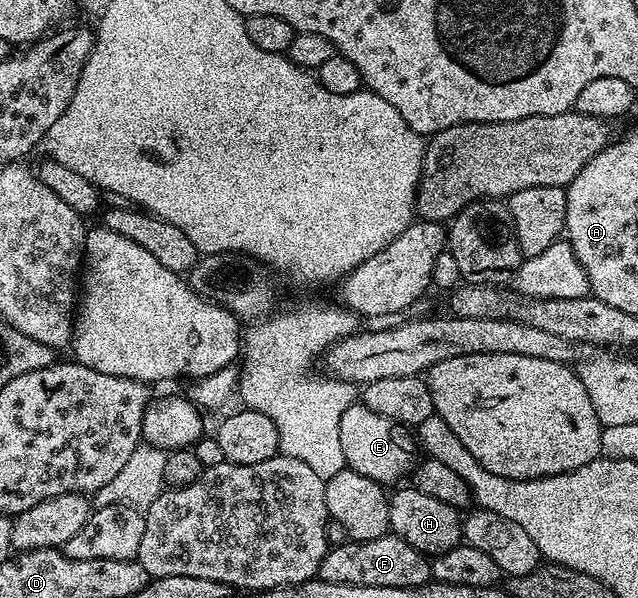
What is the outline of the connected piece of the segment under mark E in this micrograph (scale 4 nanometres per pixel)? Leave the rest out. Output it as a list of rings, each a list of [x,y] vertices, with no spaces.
[[[354,400],[347,412],[343,412],[343,420],[339,420],[339,444],[343,444],[348,469],[359,472],[359,476],[367,476],[367,480],[382,484],[397,482],[404,474],[406,477],[419,458],[419,446],[410,427],[387,420],[387,416],[379,416],[379,412],[371,412],[371,408],[359,400]]]

